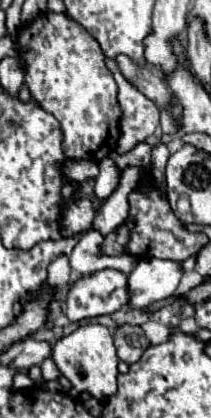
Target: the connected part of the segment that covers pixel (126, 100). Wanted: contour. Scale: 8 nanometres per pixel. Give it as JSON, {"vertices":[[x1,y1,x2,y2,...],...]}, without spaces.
{"vertices":[[106,57,104,63,118,85,118,105,122,109,120,139,116,151,126,153,138,143,146,141,151,133,155,133,160,123,160,110,153,101,144,97,132,83,122,77,114,59]]}

